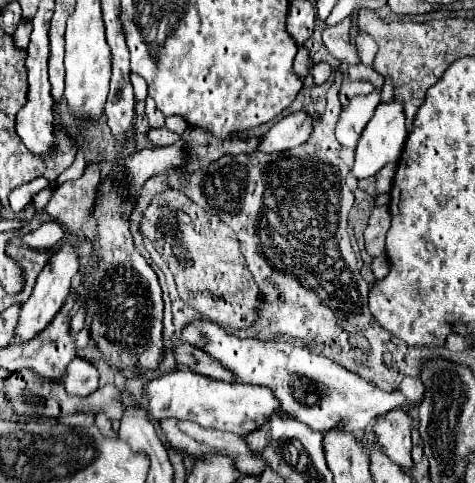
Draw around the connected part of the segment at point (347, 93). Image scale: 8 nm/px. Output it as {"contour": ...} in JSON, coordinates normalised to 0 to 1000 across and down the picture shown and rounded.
{"contour":[[[735,164],[722,168],[718,176],[718,188],[714,188],[714,205],[718,205],[718,217],[731,222],[735,209],[747,201],[747,197],[777,197],[789,180],[773,180],[768,168],[756,168],[756,172],[743,172]]]}

